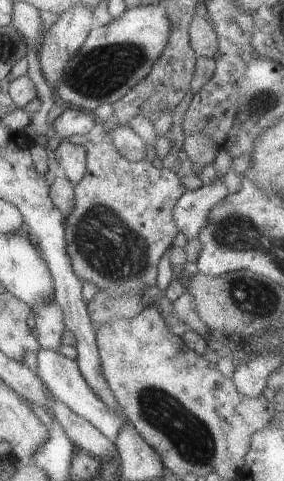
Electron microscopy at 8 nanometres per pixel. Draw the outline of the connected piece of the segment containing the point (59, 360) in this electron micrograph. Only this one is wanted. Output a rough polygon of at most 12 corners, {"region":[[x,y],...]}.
{"region":[[39,348],[36,375],[113,445],[128,421],[91,391],[76,360]]}

